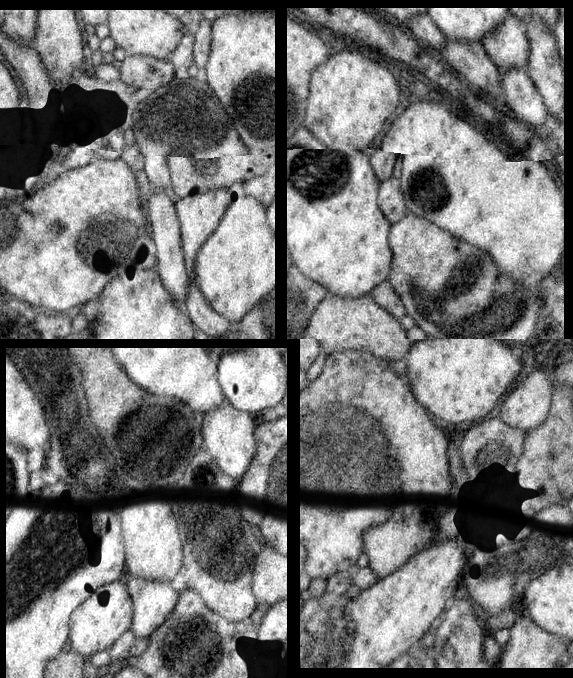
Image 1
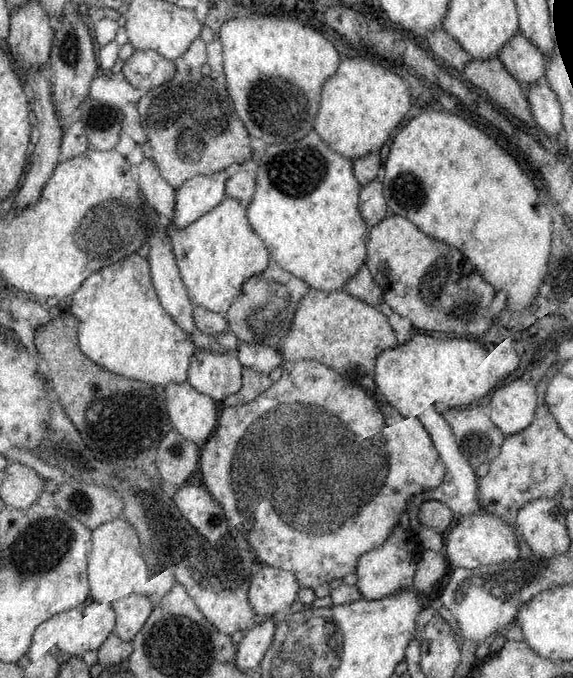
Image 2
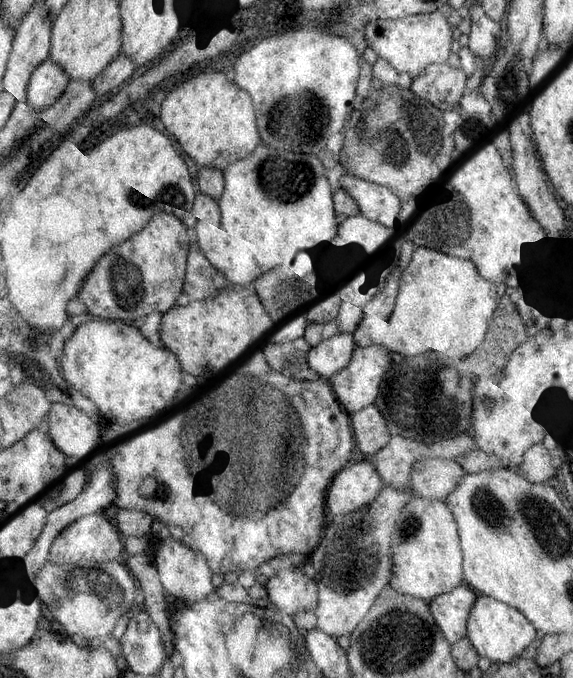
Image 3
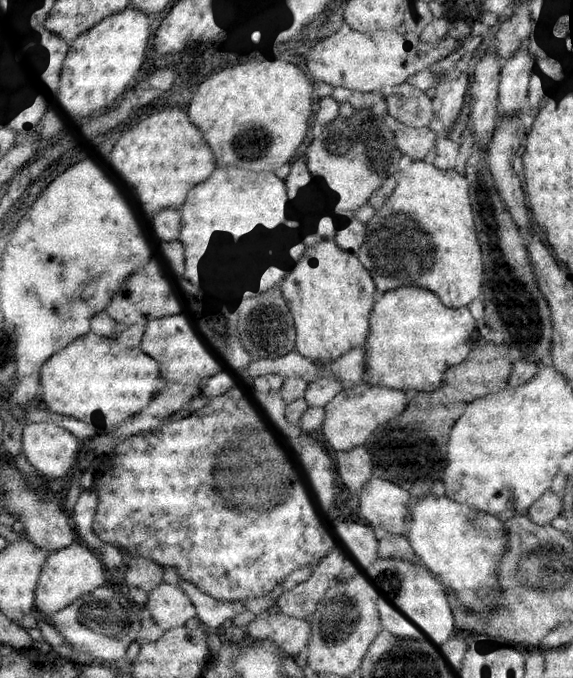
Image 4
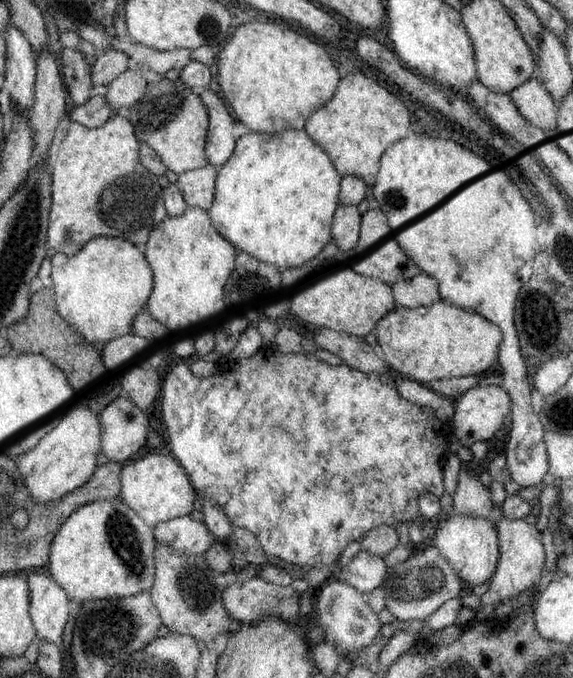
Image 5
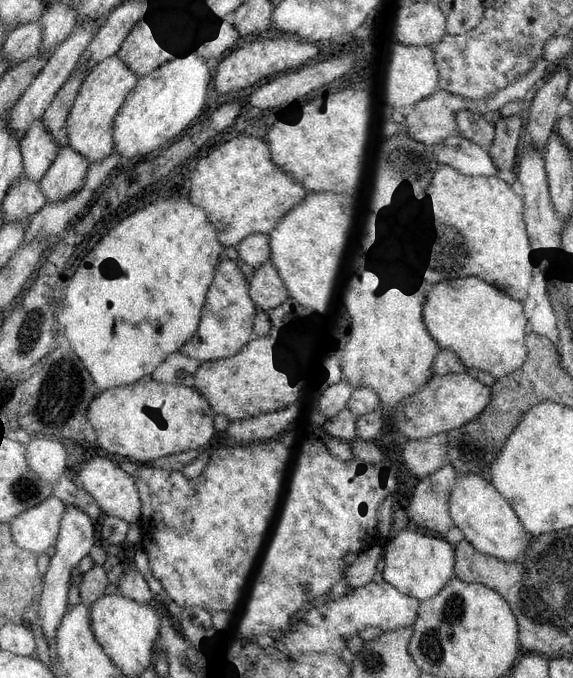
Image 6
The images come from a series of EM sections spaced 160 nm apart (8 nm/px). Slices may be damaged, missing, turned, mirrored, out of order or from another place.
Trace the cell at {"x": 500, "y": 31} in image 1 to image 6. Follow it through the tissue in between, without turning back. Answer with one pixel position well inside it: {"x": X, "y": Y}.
{"x": 68, "y": 172}

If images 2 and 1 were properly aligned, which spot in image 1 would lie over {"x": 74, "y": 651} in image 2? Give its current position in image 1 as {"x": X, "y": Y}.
{"x": 79, "y": 659}

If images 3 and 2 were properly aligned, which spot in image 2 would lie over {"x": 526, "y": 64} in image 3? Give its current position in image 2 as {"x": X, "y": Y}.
{"x": 54, "y": 52}

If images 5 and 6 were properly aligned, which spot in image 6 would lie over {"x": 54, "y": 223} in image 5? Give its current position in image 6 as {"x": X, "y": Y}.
{"x": 523, "y": 273}

